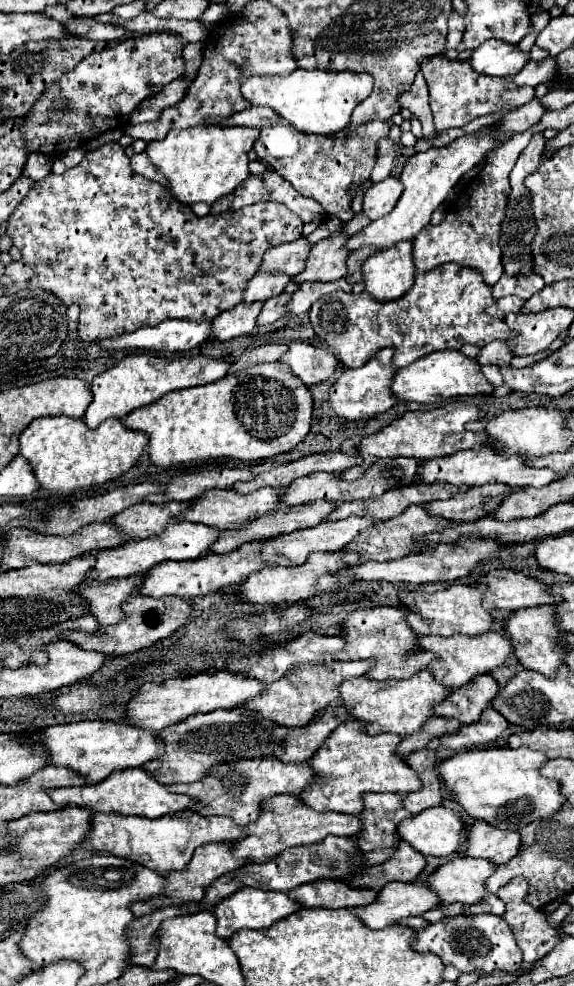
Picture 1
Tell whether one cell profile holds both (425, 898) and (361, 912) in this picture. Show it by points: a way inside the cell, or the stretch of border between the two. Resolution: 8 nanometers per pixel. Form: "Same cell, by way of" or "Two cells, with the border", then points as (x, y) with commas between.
Same cell, by way of (390, 911)

